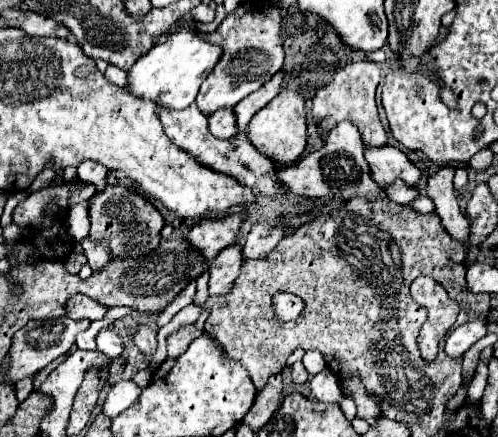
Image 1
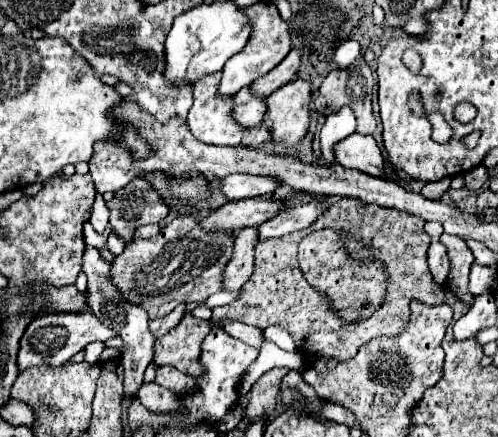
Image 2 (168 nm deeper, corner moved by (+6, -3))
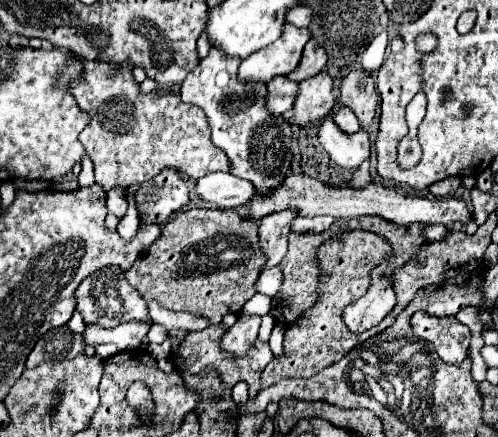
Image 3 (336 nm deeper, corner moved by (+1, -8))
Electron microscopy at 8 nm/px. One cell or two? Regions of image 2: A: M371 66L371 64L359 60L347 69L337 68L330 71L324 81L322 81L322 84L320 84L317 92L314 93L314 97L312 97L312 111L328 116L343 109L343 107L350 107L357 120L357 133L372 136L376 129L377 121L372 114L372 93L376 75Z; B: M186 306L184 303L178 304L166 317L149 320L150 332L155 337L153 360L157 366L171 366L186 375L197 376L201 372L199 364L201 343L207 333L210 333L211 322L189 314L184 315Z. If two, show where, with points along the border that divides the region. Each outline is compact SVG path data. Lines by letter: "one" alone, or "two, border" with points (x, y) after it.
A: one
B: two, border (185, 315), (172, 328), (155, 338)

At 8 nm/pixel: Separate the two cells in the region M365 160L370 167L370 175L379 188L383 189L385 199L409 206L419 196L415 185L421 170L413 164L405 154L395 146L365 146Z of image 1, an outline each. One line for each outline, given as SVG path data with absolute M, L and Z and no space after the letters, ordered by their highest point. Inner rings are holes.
M365 146L365 160L374 182L382 189L386 189L396 180L415 187L421 175L421 170L408 159L405 151L402 152L395 146Z
M396 180L389 187L383 189L383 195L385 195L385 199L391 200L395 204L409 206L418 198L419 192L417 187L411 187L409 184L403 183L402 180Z

